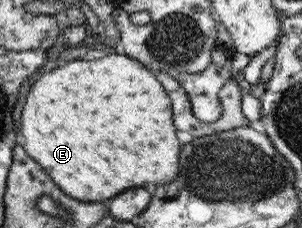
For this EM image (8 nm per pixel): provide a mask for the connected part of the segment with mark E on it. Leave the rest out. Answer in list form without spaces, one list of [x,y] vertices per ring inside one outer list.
[[[122,51],[71,60],[61,69],[43,73],[27,93],[21,111],[25,151],[55,181],[55,185],[77,201],[105,201],[129,187],[147,183],[169,183],[179,171],[179,141],[173,127],[172,103],[153,73]]]

